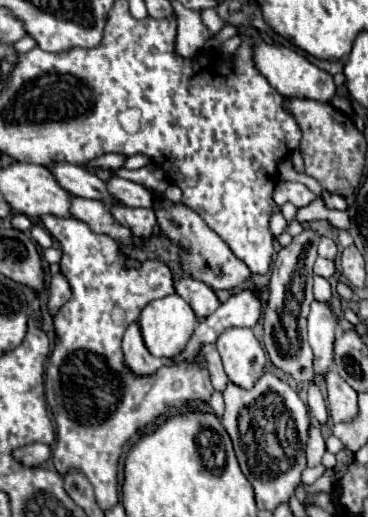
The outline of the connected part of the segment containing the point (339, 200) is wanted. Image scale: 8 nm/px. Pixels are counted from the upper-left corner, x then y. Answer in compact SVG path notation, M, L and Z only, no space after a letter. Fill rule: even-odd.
M324 191L322 196L318 196L324 200L325 204L335 210L346 210L348 208L346 199L343 196L338 194L331 194L327 191Z

